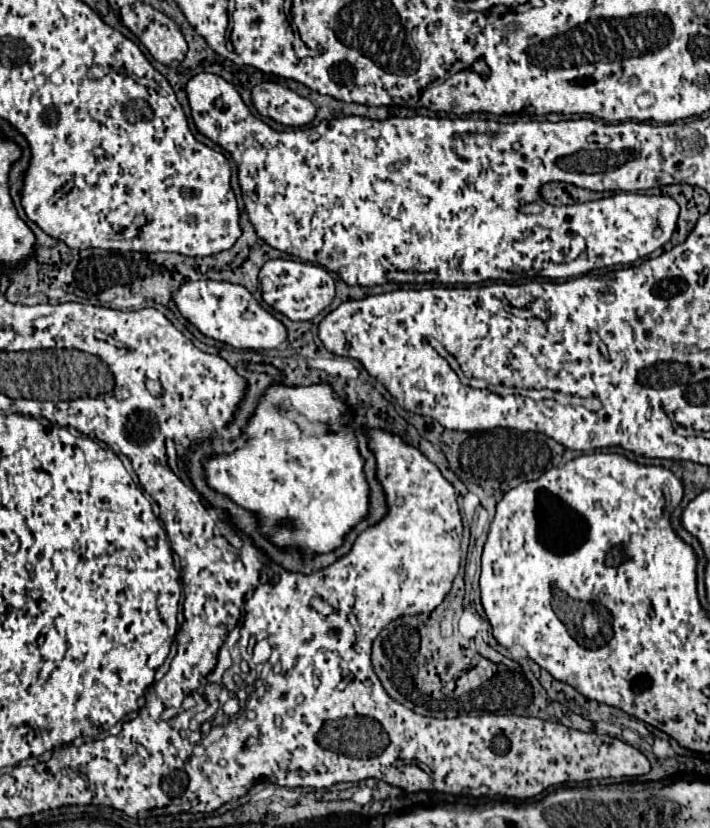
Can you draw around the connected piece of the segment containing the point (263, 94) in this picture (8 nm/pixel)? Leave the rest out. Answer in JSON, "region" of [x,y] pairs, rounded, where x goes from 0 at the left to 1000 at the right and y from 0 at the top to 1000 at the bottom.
{"region":[[[385,98],[359,103],[354,112],[365,139],[379,141],[401,153],[430,153],[444,144],[444,127],[435,120]]]}

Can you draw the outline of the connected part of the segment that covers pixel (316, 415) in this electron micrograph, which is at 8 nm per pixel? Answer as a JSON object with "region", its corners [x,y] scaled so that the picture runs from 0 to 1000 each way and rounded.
{"region":[[[393,463],[379,467],[365,484],[359,506],[345,513],[345,523],[351,525],[345,537],[325,550],[289,557],[294,586],[323,598],[339,612],[359,617],[368,627],[368,641],[379,646],[387,658],[418,661],[430,673],[469,665],[483,656],[486,644],[517,622],[520,605],[503,533],[497,525],[483,525],[461,516],[461,508],[472,506],[486,494],[489,489],[472,477],[466,465],[404,467]]]}

